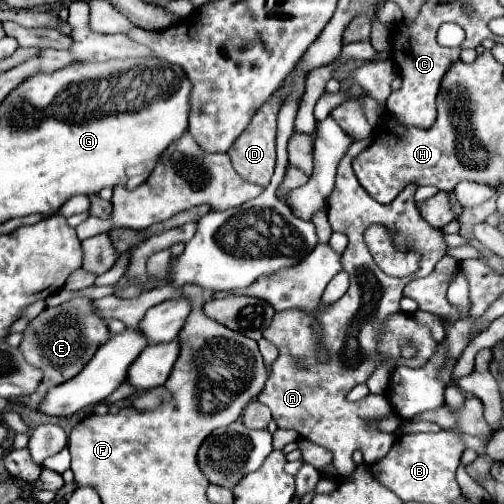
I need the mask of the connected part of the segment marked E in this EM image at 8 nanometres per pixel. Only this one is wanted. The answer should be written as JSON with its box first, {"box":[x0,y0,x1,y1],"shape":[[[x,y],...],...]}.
{"box":[9,297,111,409],"shape":[[[73,297],[71,301],[59,307],[45,307],[35,319],[31,319],[27,329],[23,331],[23,341],[19,345],[25,361],[43,373],[43,381],[39,383],[35,393],[25,397],[11,397],[9,401],[35,409],[39,399],[43,399],[49,387],[55,387],[75,377],[93,359],[95,351],[109,339],[111,339],[111,333],[109,333],[107,321],[93,311],[91,299]]]}

